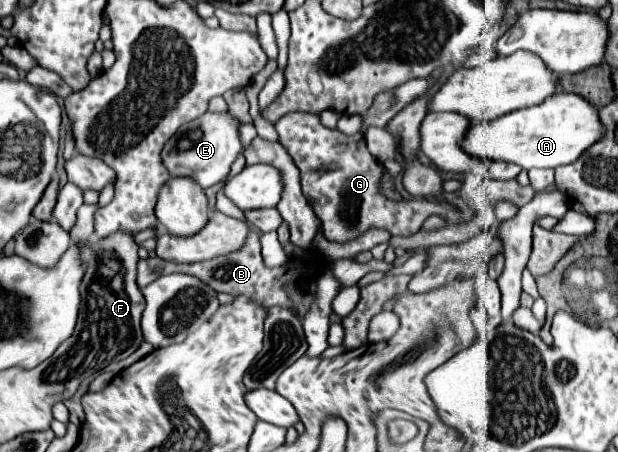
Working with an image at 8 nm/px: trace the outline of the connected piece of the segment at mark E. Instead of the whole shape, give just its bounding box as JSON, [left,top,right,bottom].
[161,113,241,189]

